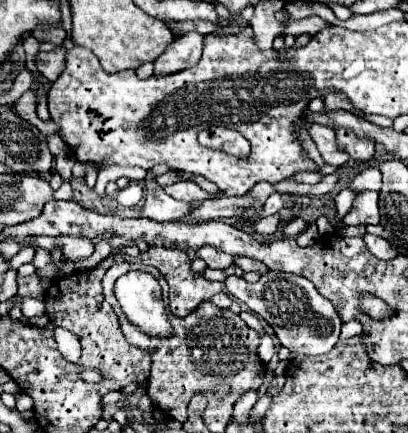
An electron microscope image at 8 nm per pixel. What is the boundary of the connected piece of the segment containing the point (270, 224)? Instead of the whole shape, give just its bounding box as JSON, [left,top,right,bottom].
[255,214,281,236]

